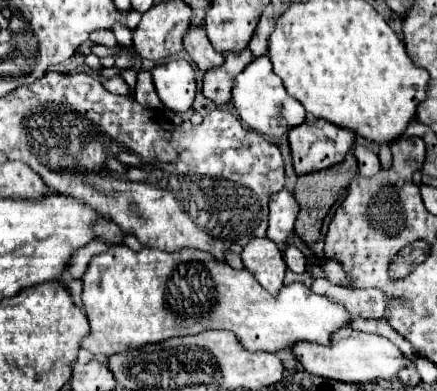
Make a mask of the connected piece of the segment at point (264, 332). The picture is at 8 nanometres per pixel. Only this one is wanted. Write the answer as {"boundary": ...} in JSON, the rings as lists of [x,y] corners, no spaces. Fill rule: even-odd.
{"boundary":[[[116,245],[106,253],[92,257],[84,277],[82,277],[82,301],[84,311],[90,319],[90,333],[82,339],[82,347],[88,349],[94,357],[108,359],[116,353],[124,353],[124,349],[140,349],[140,345],[160,343],[170,337],[180,335],[196,335],[208,329],[228,329],[232,331],[246,349],[250,351],[268,351],[276,353],[280,349],[292,349],[300,341],[312,341],[320,345],[332,343],[332,333],[342,329],[350,323],[350,311],[326,297],[314,293],[304,283],[290,283],[280,289],[278,295],[270,295],[248,269],[236,271],[226,263],[218,263],[210,253],[196,251],[196,249],[180,249],[176,253],[166,253],[160,249],[144,247],[142,251],[132,251],[126,245]],[[152,279],[164,279],[152,291]],[[166,279],[182,279],[186,285],[194,285],[198,291],[178,289],[174,285],[166,285]]]}

